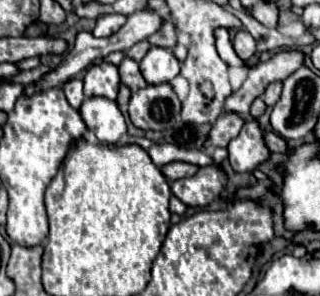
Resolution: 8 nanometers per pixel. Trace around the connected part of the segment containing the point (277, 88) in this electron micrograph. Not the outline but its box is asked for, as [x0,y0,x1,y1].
[263,82,283,106]

